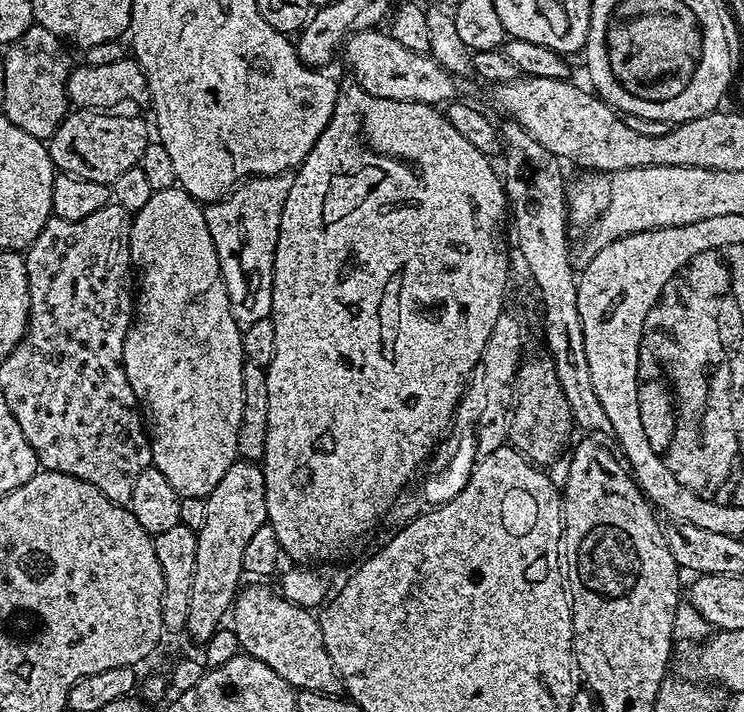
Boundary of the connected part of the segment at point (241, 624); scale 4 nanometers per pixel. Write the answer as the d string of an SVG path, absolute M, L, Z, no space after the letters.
M267 583L241 587L230 613L230 627L238 634L241 649L264 662L295 690L335 693L341 687L340 677L326 654L319 619L309 609L290 602L282 594L271 592Z

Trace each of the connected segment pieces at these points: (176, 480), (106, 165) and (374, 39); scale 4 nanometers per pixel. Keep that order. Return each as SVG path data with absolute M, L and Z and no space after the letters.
M177 186L167 188L161 192L153 192L150 202L142 206L132 216L132 229L128 249L132 255L132 266L138 277L138 295L134 300L134 315L132 325L128 328L124 343L124 369L126 378L130 382L130 390L134 390L137 401L142 405L142 416L146 421L147 431L150 433L152 445L152 464L162 474L166 474L166 482L174 486L174 490L185 496L207 497L222 482L222 474L230 470L230 466L237 460L238 426L242 426L242 370L246 363L242 350L241 325L237 324L234 314L230 310L230 298L226 294L224 277L218 262L218 254L214 242L210 238L210 230L206 226L204 208L201 201L195 200L190 193Z
M112 110L69 111L64 121L58 126L58 130L52 135L52 139L47 141L48 153L57 169L69 176L86 178L90 182L102 182L111 186L118 178L118 174L137 167L142 158L142 150L146 150L150 142L149 125L147 128L140 116L115 116L116 114Z
M380 31L354 32L342 48L342 56L348 59L347 71L361 84L363 90L374 98L433 106L444 106L457 99L457 77L449 74L431 54L407 49L387 31Z

